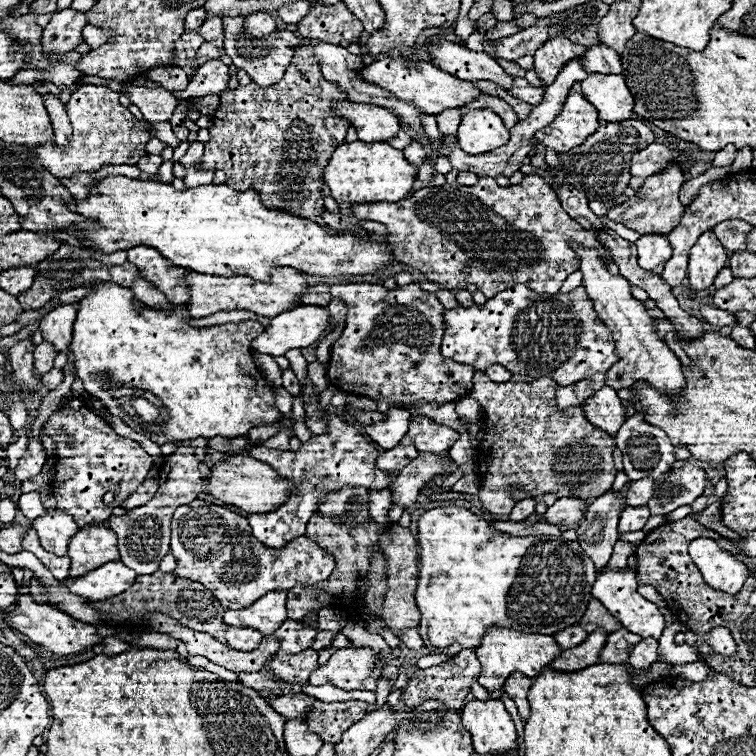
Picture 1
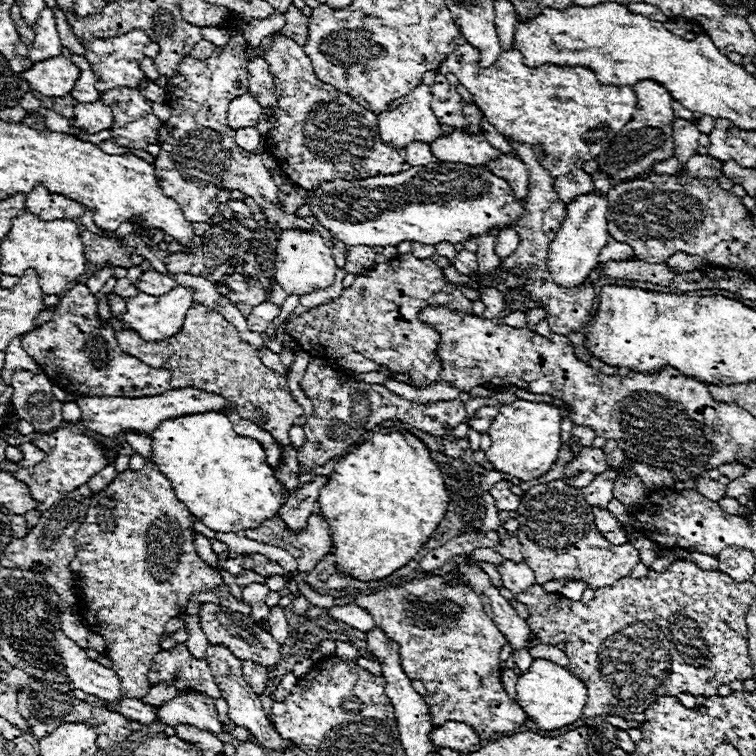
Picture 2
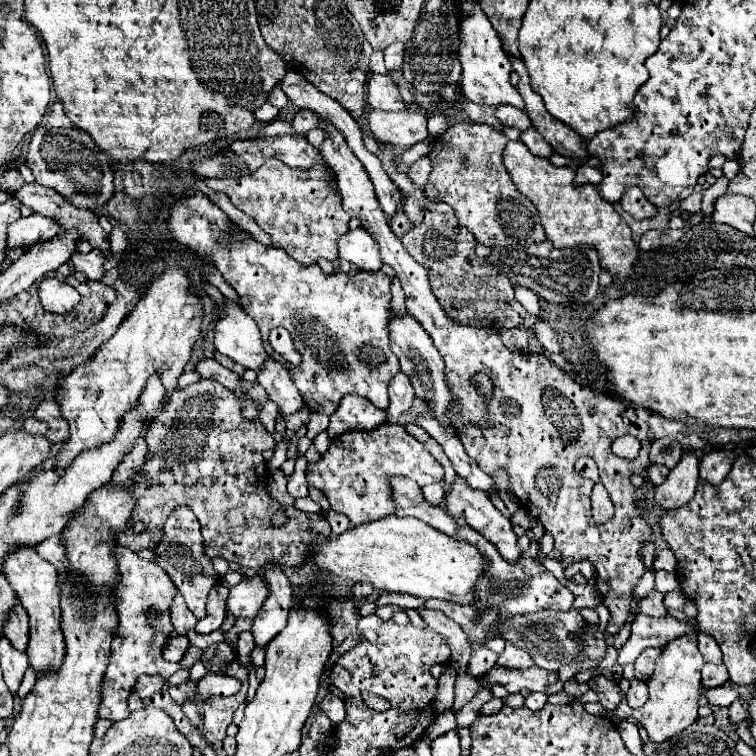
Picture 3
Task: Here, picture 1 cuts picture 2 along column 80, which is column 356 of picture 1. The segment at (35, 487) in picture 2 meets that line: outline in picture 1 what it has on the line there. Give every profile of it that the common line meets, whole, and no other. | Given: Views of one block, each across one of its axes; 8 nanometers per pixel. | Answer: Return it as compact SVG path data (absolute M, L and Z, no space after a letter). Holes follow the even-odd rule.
M328 414L328 434L322 436L314 436L310 442L302 444L300 450L272 450L266 446L256 446L248 452L242 452L250 458L262 460L266 464L270 464L272 468L276 468L280 472L282 478L288 478L292 484L298 486L298 490L294 490L294 494L288 498L286 504L282 504L278 510L268 512L268 514L250 514L250 526L252 526L252 534L270 548L284 548L288 542L292 542L292 538L298 538L300 534L304 534L306 524L310 520L310 516L318 510L318 500L324 498L324 494L338 490L338 486L346 486L346 484L354 484L354 486L364 486L364 488L388 488L392 484L388 472L378 470L376 468L376 458L380 456L380 452L350 424L346 424L342 418Z

